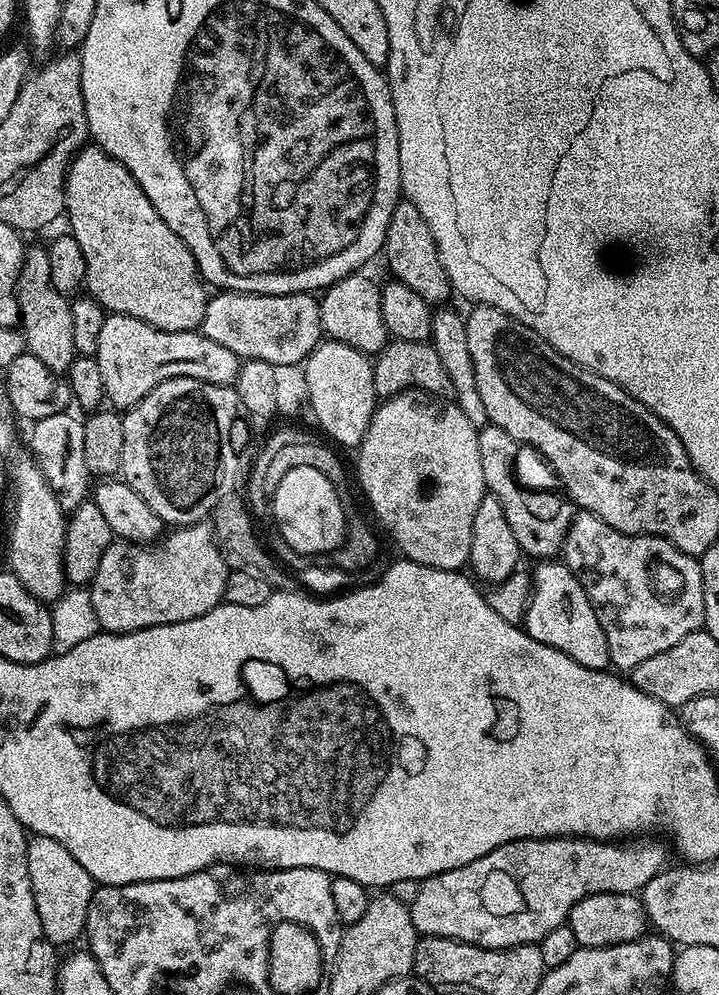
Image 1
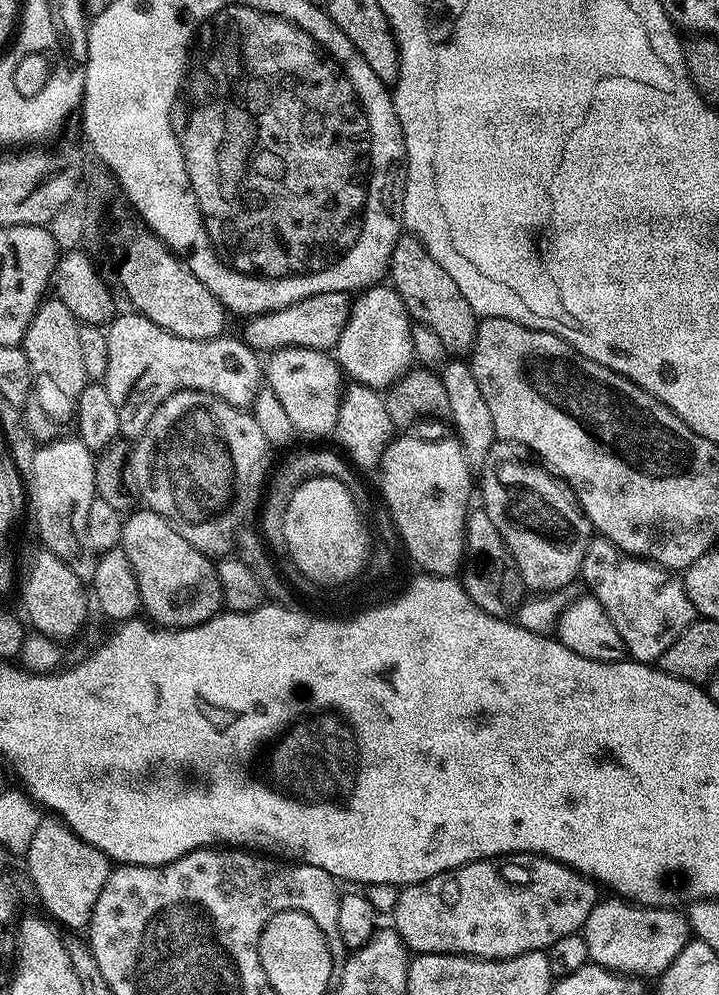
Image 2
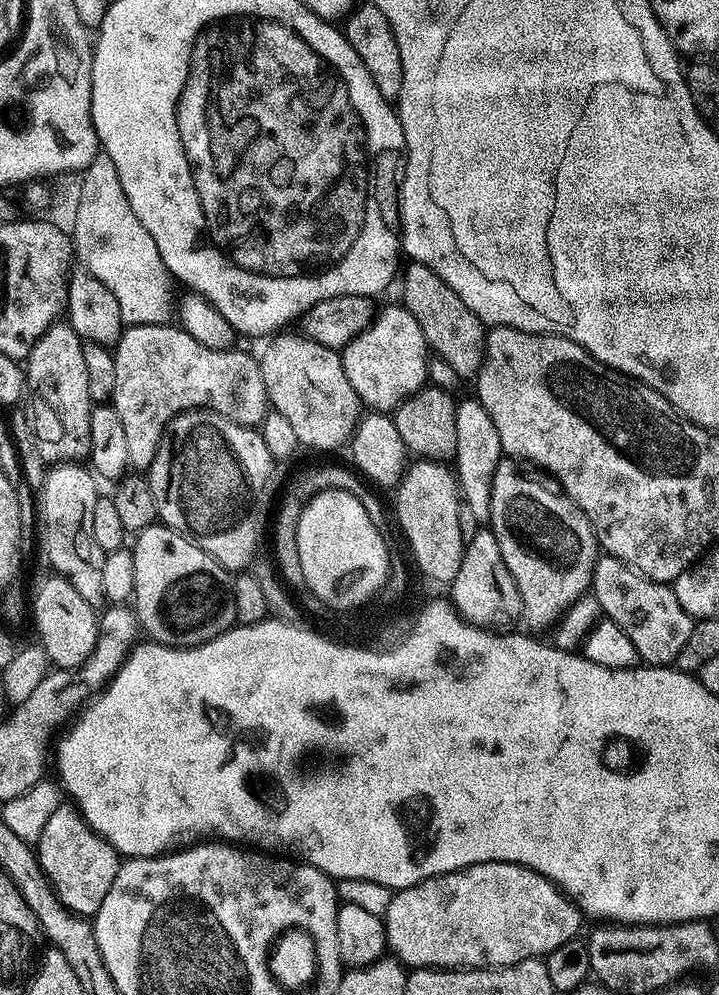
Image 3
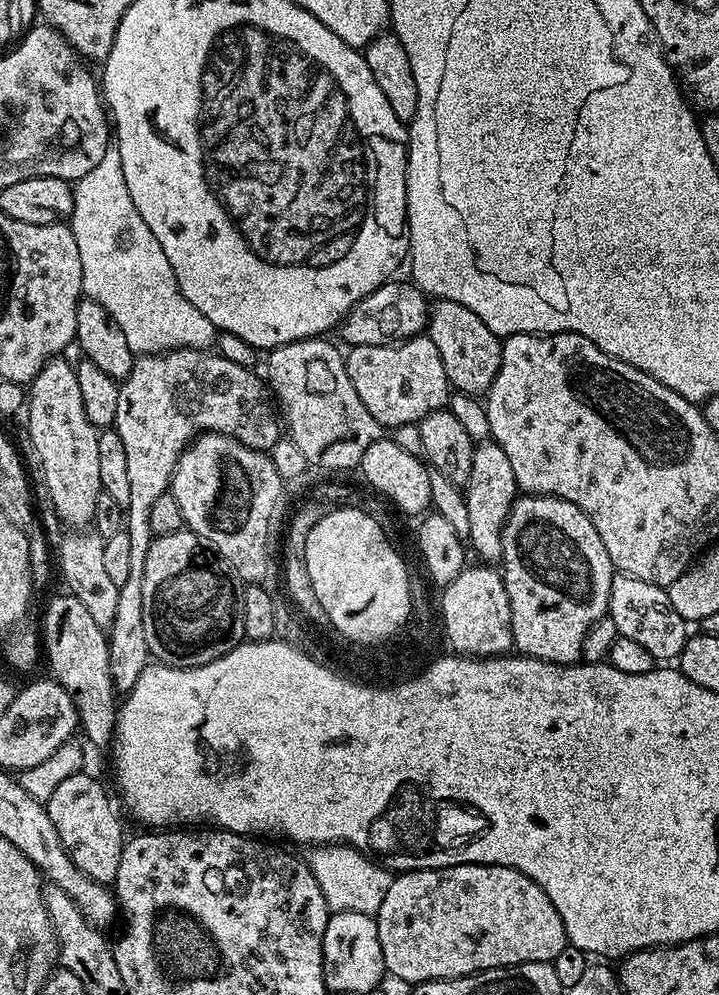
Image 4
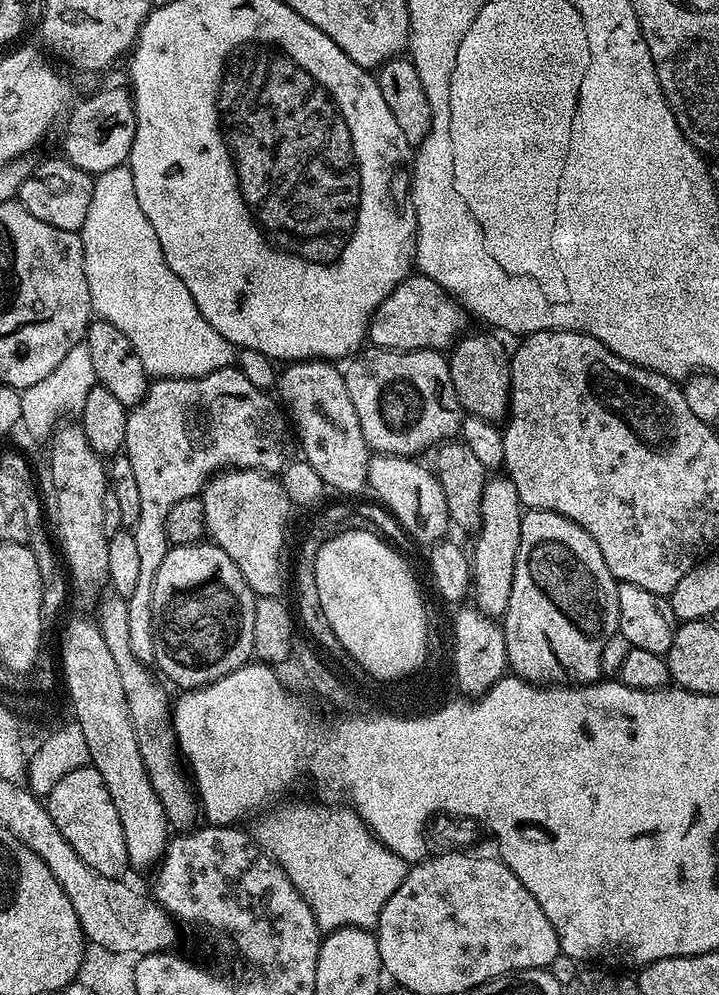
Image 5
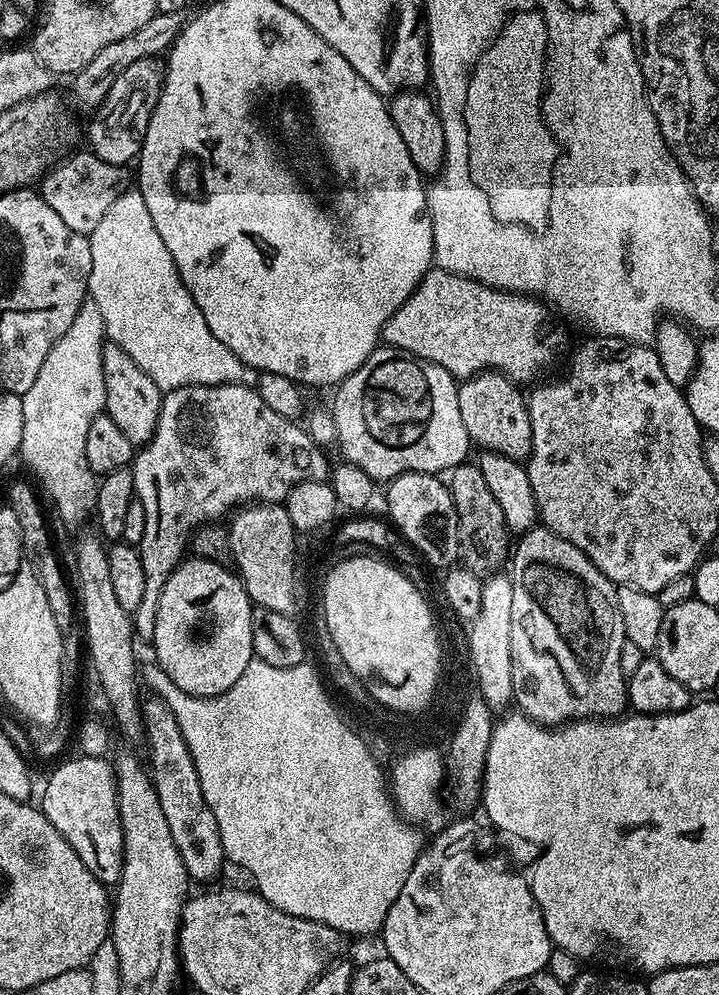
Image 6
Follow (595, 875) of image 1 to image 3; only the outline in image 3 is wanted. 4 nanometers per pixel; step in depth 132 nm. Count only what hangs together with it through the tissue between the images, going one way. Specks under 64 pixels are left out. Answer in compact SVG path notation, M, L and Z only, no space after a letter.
M487 860L457 872L431 876L425 880L419 880L414 886L399 889L392 897L390 910L386 910L386 914L382 919L384 921L384 933L388 939L387 947L390 949L391 955L409 969L443 968L445 970L467 970L469 968L505 968L507 964L513 964L514 962L546 958L551 952L558 950L558 946L562 946L562 942L570 942L577 939L579 932L576 931L580 928L582 913L555 884L552 884L542 874L538 874L521 864Z

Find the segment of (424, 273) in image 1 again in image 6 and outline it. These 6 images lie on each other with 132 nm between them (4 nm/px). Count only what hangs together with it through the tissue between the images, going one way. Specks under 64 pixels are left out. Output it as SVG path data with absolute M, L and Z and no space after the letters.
M485 370L463 381L458 387L458 410L466 425L466 434L477 449L506 454L506 458L527 461L532 449L530 414L521 385L500 372Z

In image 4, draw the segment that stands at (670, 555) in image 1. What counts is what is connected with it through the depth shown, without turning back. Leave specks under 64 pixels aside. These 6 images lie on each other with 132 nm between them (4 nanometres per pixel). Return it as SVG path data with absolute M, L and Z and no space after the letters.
M613 575L608 615L614 618L614 626L618 626L621 636L640 643L657 662L675 661L690 635L689 621L684 620L678 610L674 610L674 602L670 602L668 589L642 582L642 578Z

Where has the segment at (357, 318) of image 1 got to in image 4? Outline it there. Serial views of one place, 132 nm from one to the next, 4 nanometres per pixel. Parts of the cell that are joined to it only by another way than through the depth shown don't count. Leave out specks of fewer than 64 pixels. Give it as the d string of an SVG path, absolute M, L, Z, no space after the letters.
M426 334L411 336L398 344L349 347L346 361L350 381L354 384L354 389L358 390L363 405L385 429L400 428L403 424L419 425L423 416L437 412L449 403L450 385L446 370L442 370L442 354L438 354L438 346L434 346L434 342Z

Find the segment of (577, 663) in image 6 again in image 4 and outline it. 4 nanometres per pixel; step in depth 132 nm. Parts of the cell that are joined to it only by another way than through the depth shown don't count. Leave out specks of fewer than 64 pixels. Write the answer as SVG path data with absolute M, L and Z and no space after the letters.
M521 495L512 503L502 538L504 554L502 575L504 589L510 598L512 619L512 643L515 651L522 656L533 656L547 664L574 664L582 657L582 642L594 626L608 615L610 586L614 569L594 522L574 506L557 496Z

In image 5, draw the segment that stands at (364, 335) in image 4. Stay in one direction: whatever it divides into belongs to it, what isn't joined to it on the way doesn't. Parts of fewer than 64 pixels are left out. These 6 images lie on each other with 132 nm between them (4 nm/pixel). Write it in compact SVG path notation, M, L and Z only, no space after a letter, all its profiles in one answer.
M410 274L396 287L389 296L374 310L372 320L368 324L367 339L377 348L388 348L391 352L421 352L427 348L448 350L455 345L465 331L466 313L463 306L455 300L438 282L419 274Z

